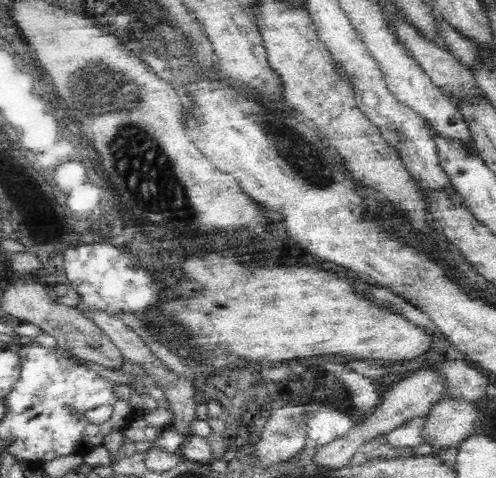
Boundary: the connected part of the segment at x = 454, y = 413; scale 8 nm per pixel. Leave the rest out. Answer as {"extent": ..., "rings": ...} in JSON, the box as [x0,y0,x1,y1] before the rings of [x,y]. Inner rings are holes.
{"extent":[421,401,478,456],"rings":[[[438,401],[424,412],[425,424],[421,427],[422,443],[430,444],[434,456],[439,456],[440,450],[458,448],[471,436],[473,425],[478,420],[476,405],[468,402],[442,402]]]}

